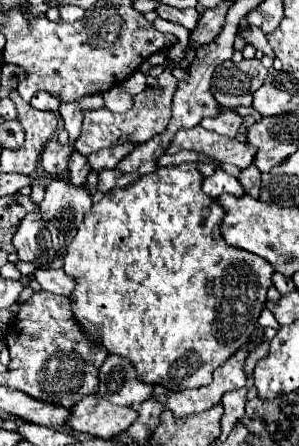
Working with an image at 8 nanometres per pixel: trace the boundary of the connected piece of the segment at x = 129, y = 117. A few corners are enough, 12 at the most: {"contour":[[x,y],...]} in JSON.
{"contour":[[171,70],[133,98],[125,114],[83,110],[75,150],[143,144],[171,120]]}

